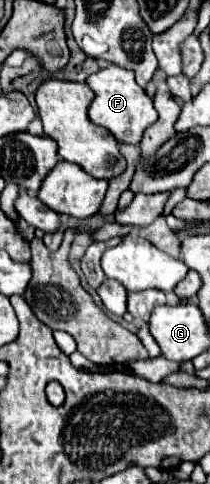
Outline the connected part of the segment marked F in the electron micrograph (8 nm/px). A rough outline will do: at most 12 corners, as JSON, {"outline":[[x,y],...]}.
{"outline":[[109,65],[89,75],[89,119],[139,143],[157,119],[135,73]]}

